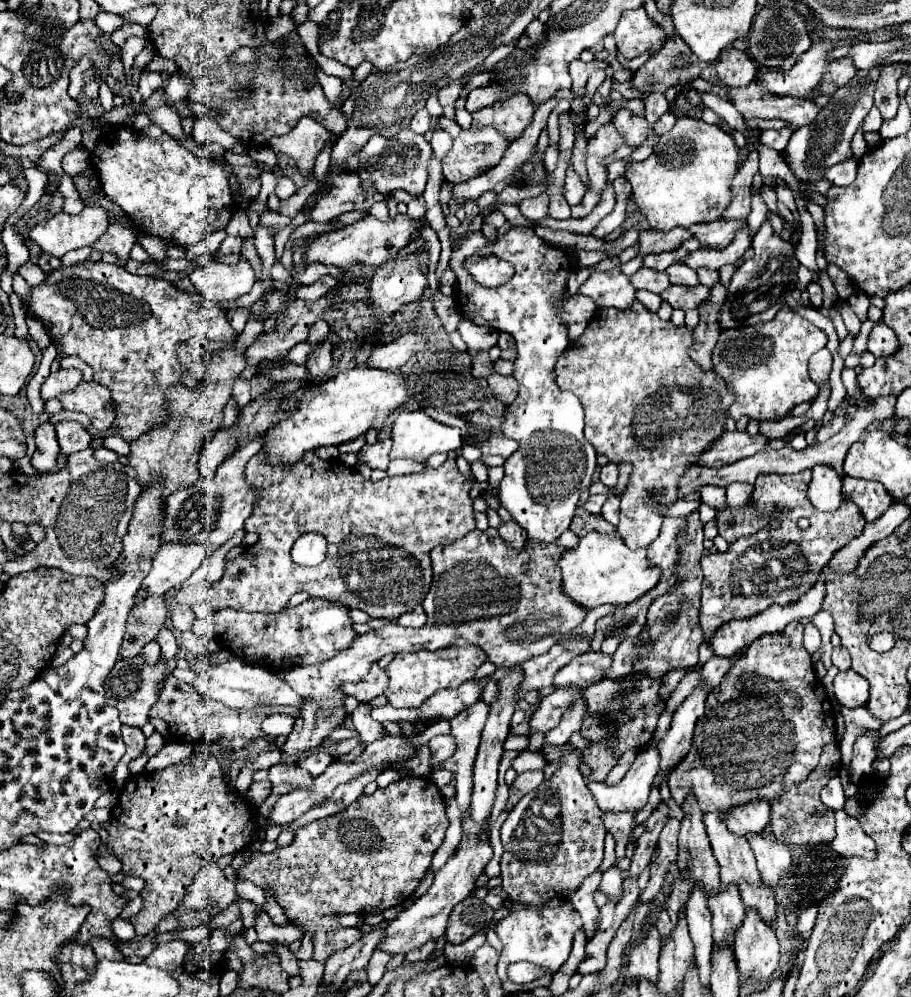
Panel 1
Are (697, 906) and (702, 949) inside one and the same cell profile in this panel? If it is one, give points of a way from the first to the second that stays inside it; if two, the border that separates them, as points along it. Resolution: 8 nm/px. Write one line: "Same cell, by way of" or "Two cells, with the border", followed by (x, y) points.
Same cell, by way of (700, 928)

